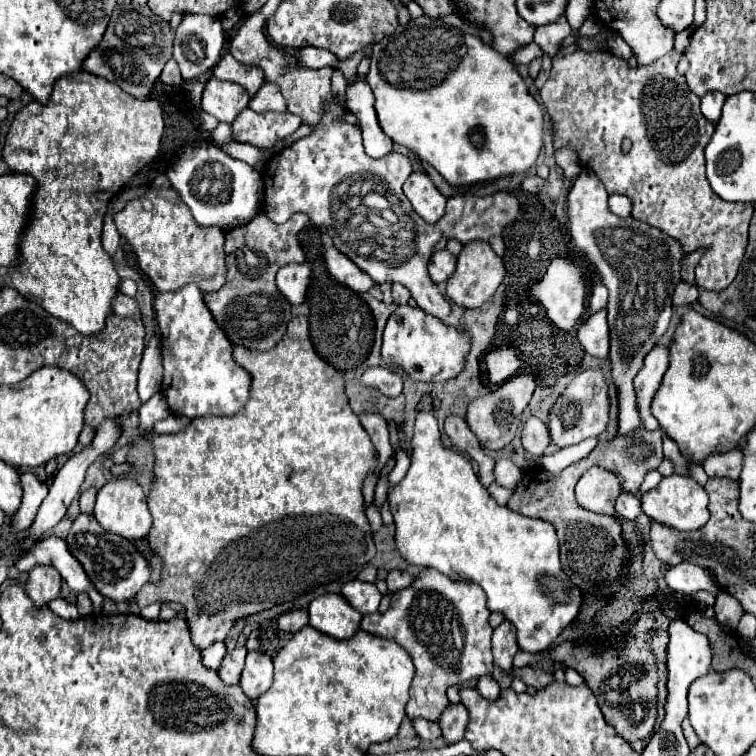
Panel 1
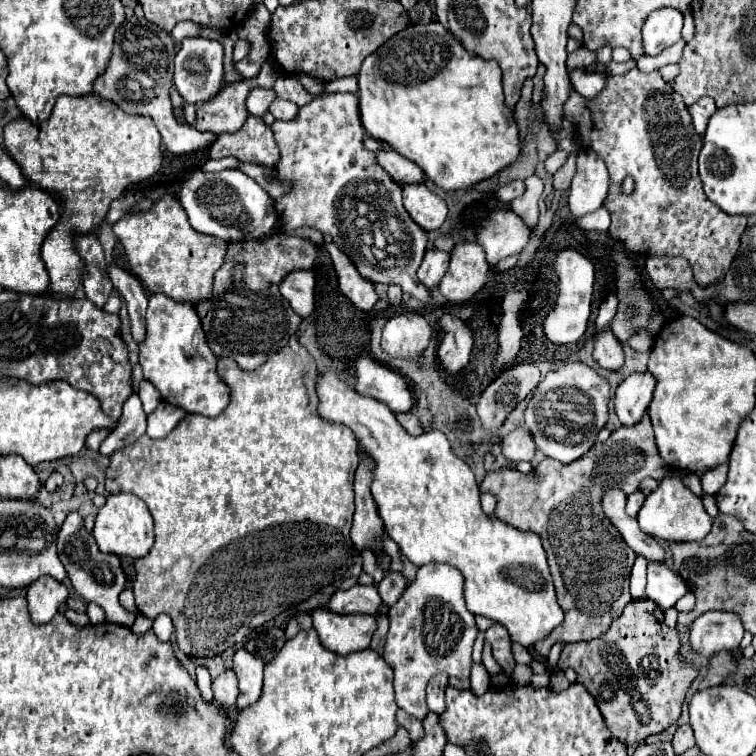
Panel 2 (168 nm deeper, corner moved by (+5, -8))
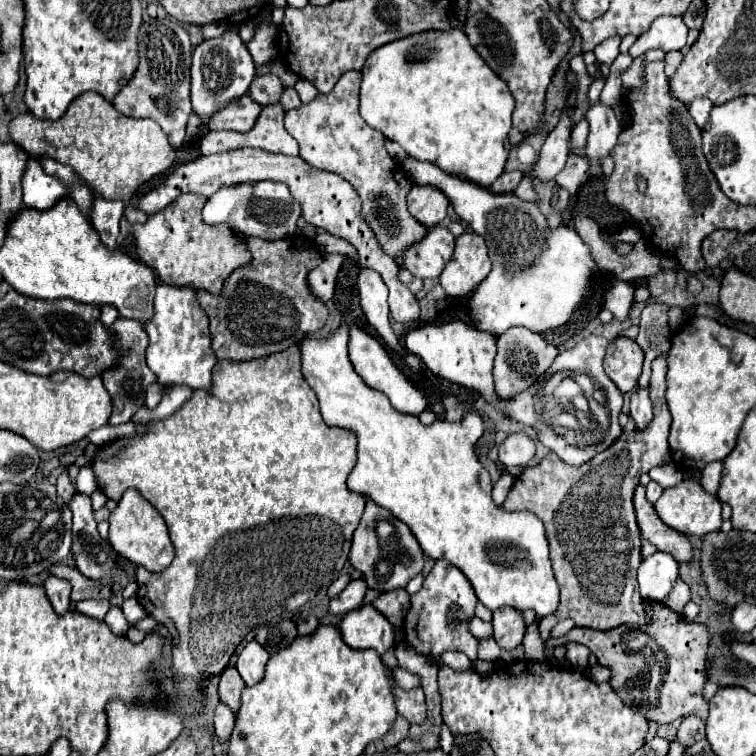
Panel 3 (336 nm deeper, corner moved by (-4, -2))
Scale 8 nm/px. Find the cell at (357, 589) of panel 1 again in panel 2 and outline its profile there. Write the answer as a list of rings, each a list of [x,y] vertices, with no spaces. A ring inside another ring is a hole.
[[[355,585],[347,591],[335,591],[327,603],[327,609],[333,613],[371,613],[375,615],[381,607],[381,599],[375,587]]]

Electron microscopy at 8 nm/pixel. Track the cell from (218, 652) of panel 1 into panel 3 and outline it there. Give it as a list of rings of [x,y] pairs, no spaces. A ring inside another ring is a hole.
[[[218,701],[214,709],[214,727],[216,727],[216,735],[220,741],[226,741],[234,727],[234,713],[230,711],[230,707],[224,707],[222,701]]]

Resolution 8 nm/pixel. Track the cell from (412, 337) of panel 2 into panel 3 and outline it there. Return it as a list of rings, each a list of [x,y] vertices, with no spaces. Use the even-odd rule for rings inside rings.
[[[246,147],[246,149],[222,151],[222,153],[208,155],[208,157],[198,157],[194,161],[174,169],[162,185],[158,185],[150,193],[146,193],[136,205],[144,213],[152,215],[152,213],[160,211],[162,207],[166,207],[168,203],[172,203],[182,193],[198,193],[198,195],[208,197],[218,187],[228,185],[228,183],[264,181],[264,179],[286,183],[290,193],[292,193],[292,197],[298,201],[298,205],[302,209],[302,217],[308,223],[312,223],[316,227],[322,227],[332,235],[340,235],[342,239],[348,239],[348,243],[352,243],[358,249],[360,265],[364,265],[368,269],[374,269],[374,271],[378,271],[382,275],[386,287],[390,289],[388,305],[390,305],[390,315],[392,315],[392,319],[396,323],[406,325],[406,323],[418,321],[418,317],[420,317],[418,301],[416,301],[414,293],[410,293],[410,289],[400,283],[400,279],[398,279],[398,271],[400,269],[394,263],[394,259],[384,255],[384,251],[380,251],[380,245],[376,243],[374,233],[370,231],[370,227],[366,225],[366,221],[360,215],[360,197],[356,195],[352,185],[346,183],[336,173],[328,173],[328,171],[322,171],[322,169],[316,169],[316,167],[308,165],[300,155],[288,157],[288,155],[278,155],[278,153],[260,151],[260,149],[248,149]]]

